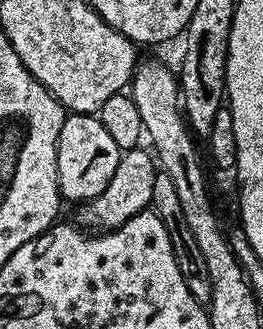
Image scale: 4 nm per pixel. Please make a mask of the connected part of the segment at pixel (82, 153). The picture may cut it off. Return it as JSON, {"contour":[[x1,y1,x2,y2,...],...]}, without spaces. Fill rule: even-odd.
{"contour":[[69,113,64,119,56,145,61,199,68,201,69,198,72,204,79,204,106,192,106,184,110,184,110,179,118,169,121,153,118,144,114,144,110,132,106,132,96,114]]}

